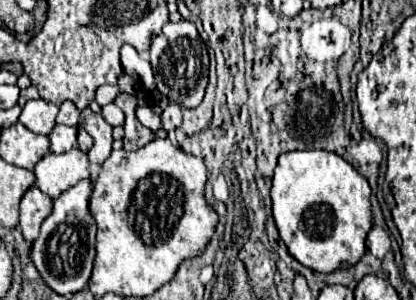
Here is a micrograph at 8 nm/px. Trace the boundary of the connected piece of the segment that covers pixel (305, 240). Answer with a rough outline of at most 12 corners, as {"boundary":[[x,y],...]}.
{"boundary":[[326,150],[280,154],[272,212],[314,272],[354,266],[370,186]]}

